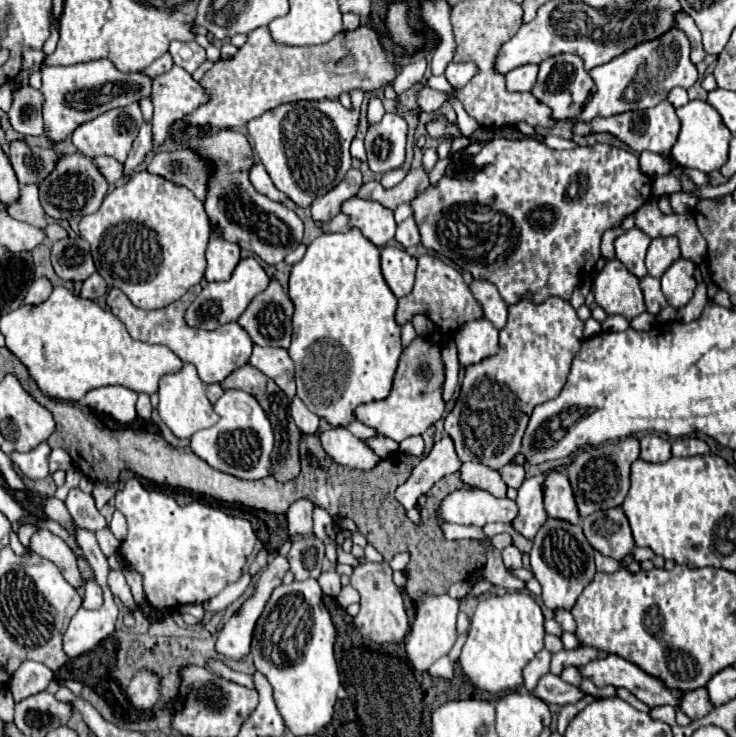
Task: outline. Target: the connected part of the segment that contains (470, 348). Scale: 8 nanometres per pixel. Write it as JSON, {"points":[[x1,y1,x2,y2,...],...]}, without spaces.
{"points":[[486,318,472,320,454,334,454,342,460,366,466,368,498,352,498,330]]}

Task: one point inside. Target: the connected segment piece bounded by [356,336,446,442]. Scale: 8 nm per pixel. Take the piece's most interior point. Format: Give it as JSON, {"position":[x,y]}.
{"position":[415,403]}

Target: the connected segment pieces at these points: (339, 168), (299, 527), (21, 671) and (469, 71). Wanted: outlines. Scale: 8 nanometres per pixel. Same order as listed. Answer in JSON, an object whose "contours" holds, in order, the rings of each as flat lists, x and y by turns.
{"contours":[[[352,92,352,106,344,108,340,100,302,100,282,104,248,122,256,156,262,160,274,186,296,206,308,208,316,196,336,188,350,170,350,142,360,124,362,92]],[[304,498,290,504,286,518,292,536,312,536,312,508,314,504]],[[26,660,12,674,12,680,8,682,8,690,12,692,14,700,18,702,22,698,28,698,32,694,46,690,46,686,50,684,52,678,54,678,54,672,48,666,34,662,34,660]],[[450,62,444,76,448,78,448,82,454,88,462,88,472,80,472,76,476,76,476,64,472,64,472,62]]]}

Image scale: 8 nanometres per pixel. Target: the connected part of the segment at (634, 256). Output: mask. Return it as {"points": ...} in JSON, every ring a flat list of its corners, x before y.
{"points":[[632,228,624,232,622,236,616,238,616,258,638,278,646,276,646,266,644,266,644,256,650,246,650,238,638,230]]}

